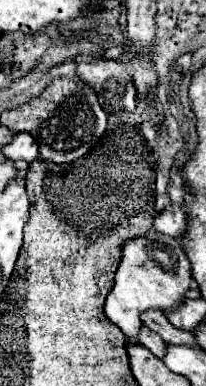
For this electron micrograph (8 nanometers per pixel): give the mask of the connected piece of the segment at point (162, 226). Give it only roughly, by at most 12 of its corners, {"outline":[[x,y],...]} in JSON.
{"outline":[[165,208],[155,218],[155,230],[183,240],[187,218],[181,208]]}

